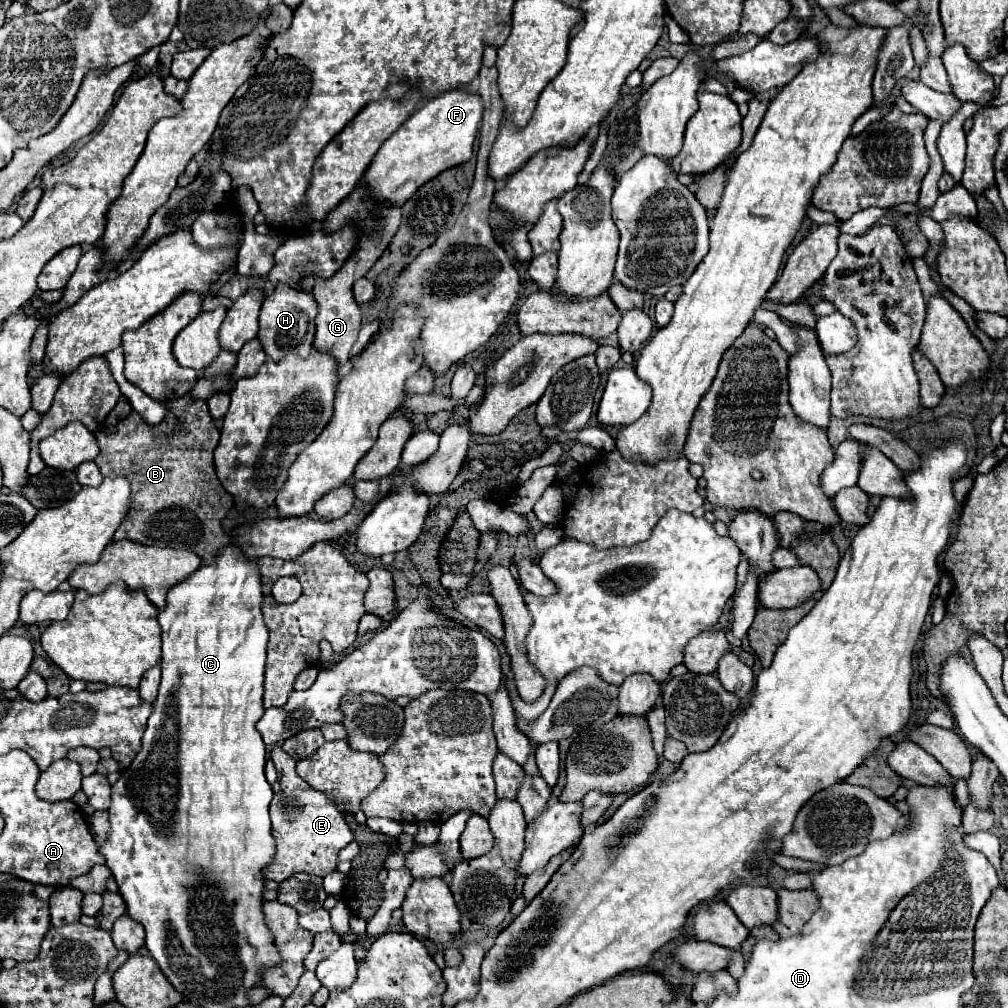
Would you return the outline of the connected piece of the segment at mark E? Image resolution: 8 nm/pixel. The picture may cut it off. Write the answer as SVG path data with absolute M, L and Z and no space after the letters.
M274 745L270 755L278 771L278 781L272 785L274 799L270 803L276 857L270 865L266 865L266 869L262 869L262 873L266 879L278 883L302 871L324 877L336 869L338 853L354 839L354 835L334 801L330 801L324 793L308 787L308 783L296 771L296 761L280 745Z

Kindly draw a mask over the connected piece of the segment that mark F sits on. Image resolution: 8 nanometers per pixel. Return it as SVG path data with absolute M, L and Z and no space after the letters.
M460 87L444 91L438 97L422 103L406 119L406 123L390 139L386 139L382 143L372 165L368 167L368 171L362 177L362 185L370 185L370 193L378 201L390 201L394 205L404 205L418 191L418 187L424 185L426 181L430 181L432 177L436 177L436 173L442 173L454 165L466 163L472 157L472 147L474 147L474 139L482 125L482 115L484 115L482 97L478 93L466 93Z

